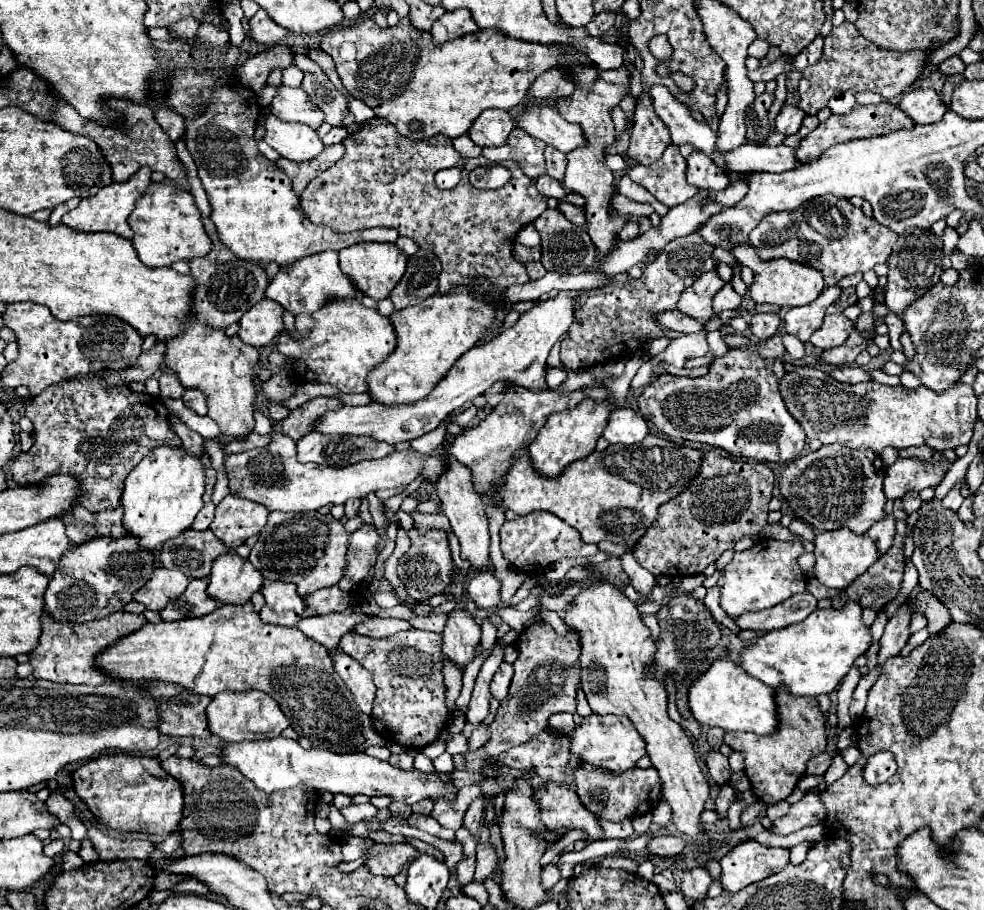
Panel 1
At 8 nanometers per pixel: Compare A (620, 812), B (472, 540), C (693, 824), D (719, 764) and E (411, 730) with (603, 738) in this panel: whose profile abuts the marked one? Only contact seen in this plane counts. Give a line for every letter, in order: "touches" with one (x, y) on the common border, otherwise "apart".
A: touches (605, 770)
B: apart
C: touches (630, 721)
D: apart
E: apart

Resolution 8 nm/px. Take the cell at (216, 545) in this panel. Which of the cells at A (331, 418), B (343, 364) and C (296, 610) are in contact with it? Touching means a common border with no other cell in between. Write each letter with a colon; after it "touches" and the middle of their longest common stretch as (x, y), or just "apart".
A: apart
B: apart
C: apart

